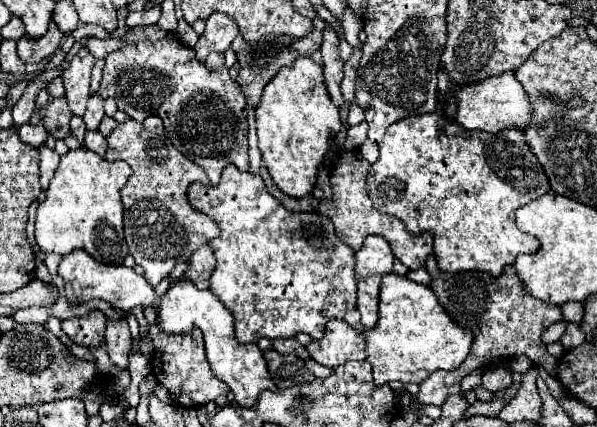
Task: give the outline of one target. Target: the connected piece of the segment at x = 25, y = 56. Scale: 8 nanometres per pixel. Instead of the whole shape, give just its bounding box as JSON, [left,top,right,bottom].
[16,22,62,62]

